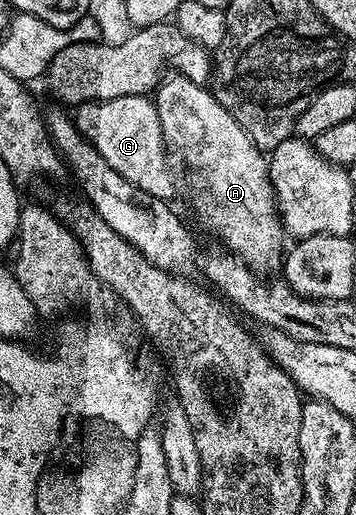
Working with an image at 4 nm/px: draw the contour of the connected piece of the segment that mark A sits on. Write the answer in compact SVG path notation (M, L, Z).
M172 72L165 75L154 92L154 103L167 149L171 153L176 152L194 170L192 180L202 191L196 200L201 222L216 232L231 253L241 257L255 270L262 270L276 257L279 259L284 250L284 227L274 200L267 155L252 144L251 138L240 128L235 117L216 100L211 89L193 83L183 74Z

